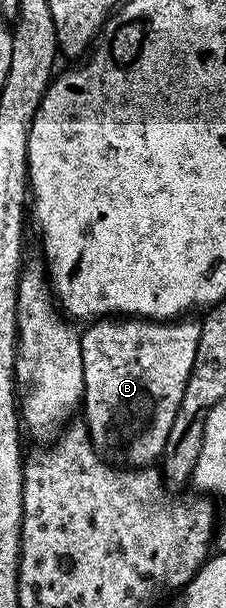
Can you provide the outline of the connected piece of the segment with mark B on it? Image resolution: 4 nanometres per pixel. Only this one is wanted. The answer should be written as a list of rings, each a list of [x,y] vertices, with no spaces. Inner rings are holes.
[[[98,319],[85,330],[81,330],[82,358],[84,359],[84,387],[82,388],[81,408],[86,408],[84,424],[90,433],[94,448],[106,458],[107,462],[117,463],[122,467],[150,467],[161,458],[168,443],[168,431],[172,431],[172,419],[176,419],[180,399],[184,399],[184,387],[192,375],[192,363],[196,363],[196,347],[200,343],[201,324],[197,320],[175,319],[172,321],[147,321],[145,319]]]

